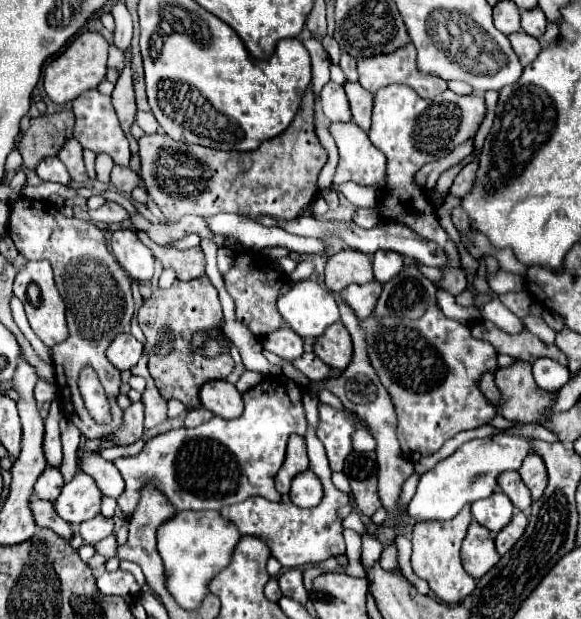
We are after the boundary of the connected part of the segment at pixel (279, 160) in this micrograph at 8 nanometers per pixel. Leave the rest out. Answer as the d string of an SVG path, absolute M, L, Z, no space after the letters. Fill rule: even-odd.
M308 87L300 111L290 127L276 139L264 141L256 151L230 153L200 145L184 145L164 133L144 135L138 143L148 193L170 221L178 221L188 213L200 217L216 213L266 213L278 219L298 217L302 209L300 203L306 207L316 199L316 181L328 161L328 153L314 131L312 87Z

